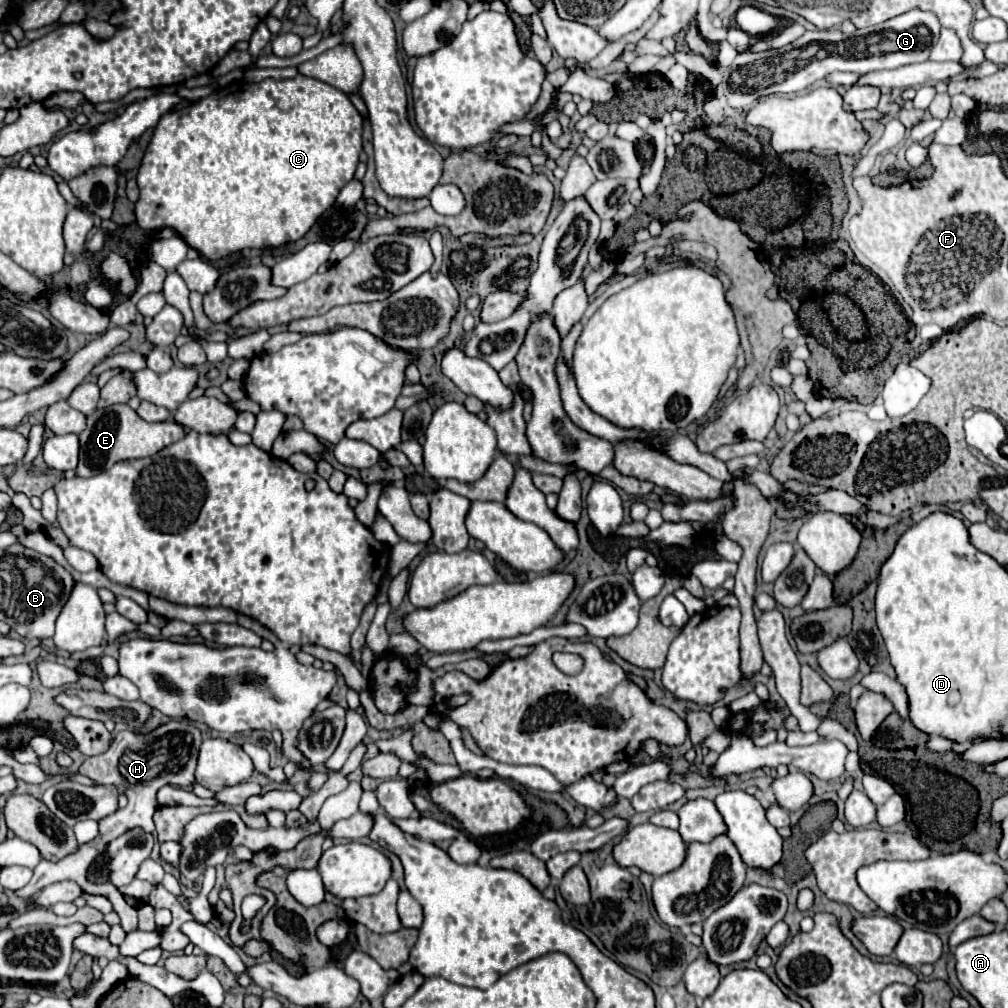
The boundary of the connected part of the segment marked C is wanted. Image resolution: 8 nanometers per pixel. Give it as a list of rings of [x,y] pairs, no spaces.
[[[298,74],[292,80],[262,80],[260,84],[254,84],[254,90],[244,90],[244,94],[214,94],[208,98],[202,98],[182,110],[172,110],[160,118],[160,122],[154,128],[154,136],[144,152],[142,164],[136,174],[136,184],[140,190],[140,196],[134,204],[136,224],[144,228],[146,232],[154,234],[162,228],[172,228],[186,240],[188,246],[198,250],[200,256],[206,260],[220,260],[234,252],[242,252],[246,248],[278,248],[288,242],[300,240],[316,222],[316,218],[328,210],[340,190],[354,178],[356,166],[358,166],[358,154],[362,152],[362,116],[352,106],[348,96],[340,90],[336,90],[330,84],[324,84],[320,80],[308,78]]]

